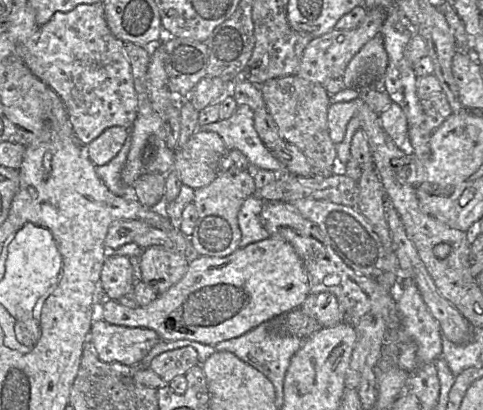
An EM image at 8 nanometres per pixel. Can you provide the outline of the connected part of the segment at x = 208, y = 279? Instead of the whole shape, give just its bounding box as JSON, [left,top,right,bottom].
[93,237,310,345]

